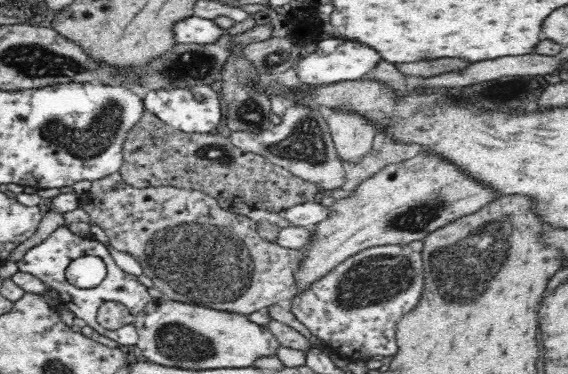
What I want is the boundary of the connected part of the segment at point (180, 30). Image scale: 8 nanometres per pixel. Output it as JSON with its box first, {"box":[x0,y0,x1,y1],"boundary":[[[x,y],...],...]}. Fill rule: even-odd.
{"box":[172,16,223,44],"boundary":[[[191,16],[172,25],[174,40],[180,44],[210,44],[213,43],[223,31],[213,20]]]}

